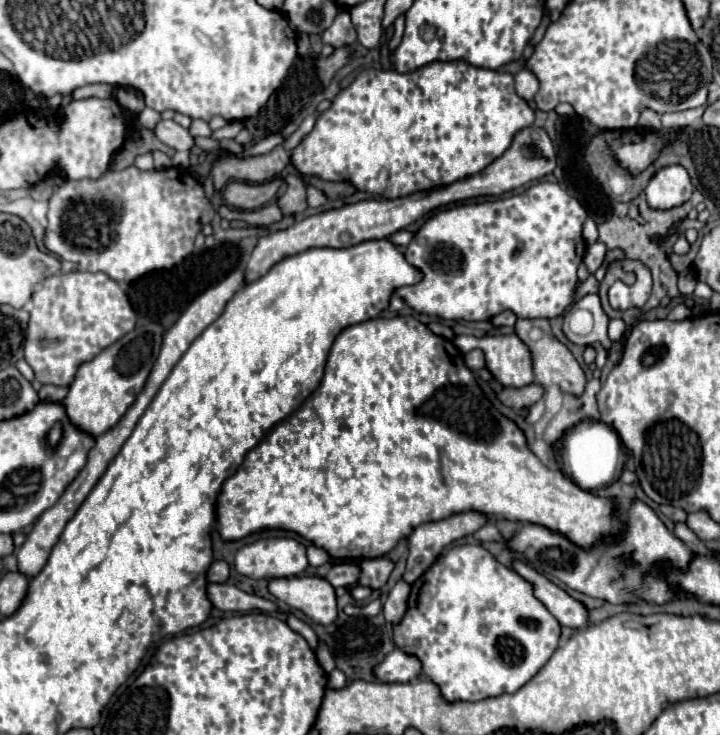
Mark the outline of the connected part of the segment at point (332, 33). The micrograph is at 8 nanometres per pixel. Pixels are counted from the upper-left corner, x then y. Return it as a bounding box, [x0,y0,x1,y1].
[322,12,356,48]

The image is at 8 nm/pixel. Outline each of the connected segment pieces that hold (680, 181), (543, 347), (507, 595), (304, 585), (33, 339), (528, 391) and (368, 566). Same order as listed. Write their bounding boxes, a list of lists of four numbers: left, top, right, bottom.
[[646,166,692,210],[514,320,586,394],[394,544,560,702],[268,576,338,624],[24,272,136,386],[498,384,542,410],[360,558,394,588]]

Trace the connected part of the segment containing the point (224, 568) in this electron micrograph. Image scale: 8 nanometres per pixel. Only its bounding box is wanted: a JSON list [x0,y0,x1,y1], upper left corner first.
[208,560,230,582]

